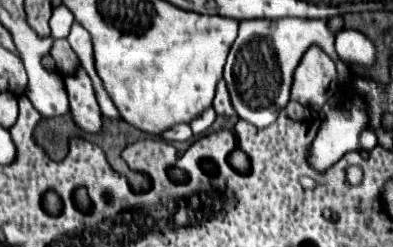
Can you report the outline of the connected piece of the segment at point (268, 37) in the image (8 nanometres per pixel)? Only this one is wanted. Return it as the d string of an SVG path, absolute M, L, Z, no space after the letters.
M242 20L238 38L232 44L224 66L224 80L228 84L228 92L238 116L258 128L270 126L278 118L278 112L290 100L292 74L300 58L304 56L306 48L314 44L320 46L334 60L338 83L348 84L350 68L338 57L334 43L335 35L328 30L326 20Z

